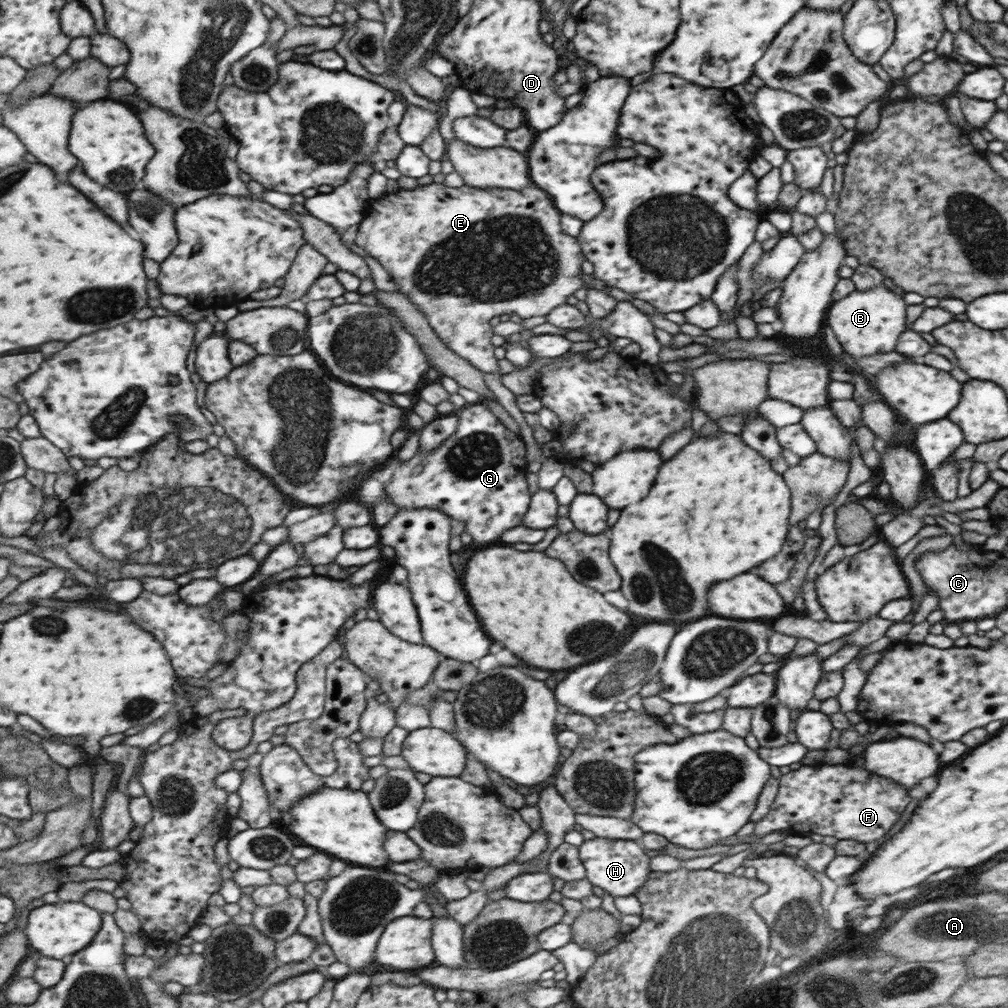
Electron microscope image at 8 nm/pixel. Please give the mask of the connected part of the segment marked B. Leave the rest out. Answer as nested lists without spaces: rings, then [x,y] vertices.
[[[877,286],[867,290],[853,289],[847,296],[836,300],[827,313],[827,324],[838,340],[845,357],[869,357],[888,353],[895,346],[905,330],[905,302],[891,290]]]

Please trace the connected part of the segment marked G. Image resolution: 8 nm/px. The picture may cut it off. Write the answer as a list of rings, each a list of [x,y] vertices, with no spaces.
[[[469,404],[454,411],[457,424],[453,434],[445,441],[439,443],[437,448],[426,455],[417,450],[407,462],[401,462],[393,457],[381,469],[371,474],[363,486],[359,486],[355,498],[361,500],[365,506],[377,506],[383,500],[391,499],[396,506],[401,508],[434,508],[443,514],[451,515],[452,521],[463,522],[464,531],[475,544],[487,544],[497,540],[505,530],[520,526],[522,518],[527,512],[529,492],[525,484],[525,450],[523,442],[509,432],[483,404]]]

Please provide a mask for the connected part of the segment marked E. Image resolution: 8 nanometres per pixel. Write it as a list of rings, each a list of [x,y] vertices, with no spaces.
[[[432,182],[427,185],[418,185],[411,190],[401,189],[395,193],[388,193],[380,199],[372,199],[369,205],[369,214],[358,227],[355,243],[388,271],[392,280],[399,286],[401,293],[419,305],[419,312],[427,319],[428,325],[438,336],[438,339],[449,350],[470,362],[482,373],[497,372],[497,362],[495,362],[493,348],[489,342],[489,336],[491,336],[489,320],[493,316],[517,314],[521,319],[531,318],[531,316],[545,316],[550,313],[551,309],[565,304],[565,296],[571,296],[577,288],[583,286],[583,282],[577,282],[579,280],[579,266],[581,266],[584,256],[581,254],[582,250],[579,250],[578,239],[571,235],[567,236],[566,232],[559,230],[559,212],[553,208],[550,195],[534,186],[521,190],[482,189],[465,184],[458,188],[451,188],[443,185],[443,183]]]

